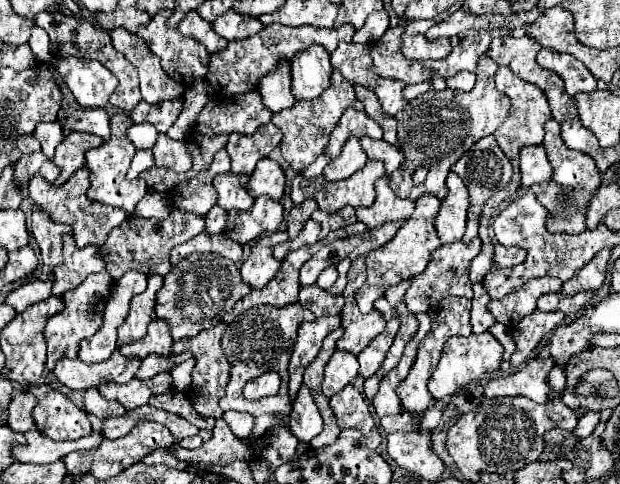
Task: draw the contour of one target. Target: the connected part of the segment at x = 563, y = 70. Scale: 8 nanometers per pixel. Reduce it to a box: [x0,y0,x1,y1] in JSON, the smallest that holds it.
[537,49,597,97]

